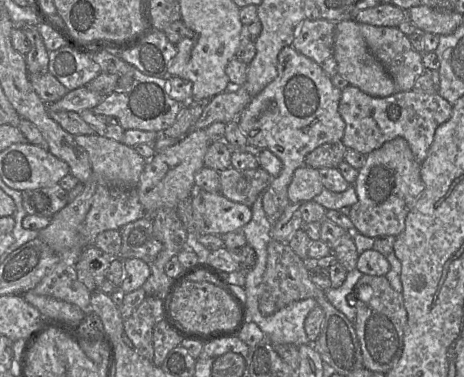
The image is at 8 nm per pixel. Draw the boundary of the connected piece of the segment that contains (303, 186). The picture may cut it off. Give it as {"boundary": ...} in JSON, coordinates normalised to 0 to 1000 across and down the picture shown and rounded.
{"boundary":[[[653,438],[634,454],[621,496],[621,528],[625,538],[677,533],[696,501],[685,448]]]}

